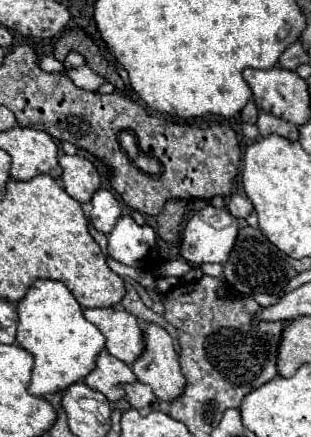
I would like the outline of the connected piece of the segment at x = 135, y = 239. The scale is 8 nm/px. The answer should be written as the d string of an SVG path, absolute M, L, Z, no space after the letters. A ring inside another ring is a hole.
M121 216L107 238L111 258L135 268L149 266L149 250L155 244L155 232L151 226L137 226L131 216ZM141 264L147 266L141 267Z

